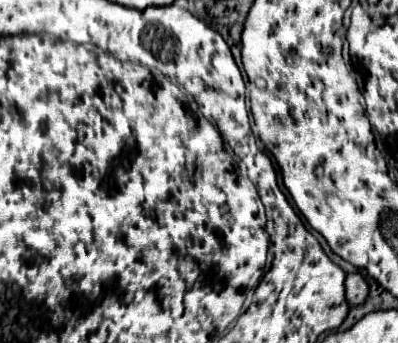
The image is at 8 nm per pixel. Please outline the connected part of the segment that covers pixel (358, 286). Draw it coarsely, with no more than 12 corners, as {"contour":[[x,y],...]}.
{"contour":[[348,273],[344,287],[350,305],[360,305],[368,283],[360,273]]}

